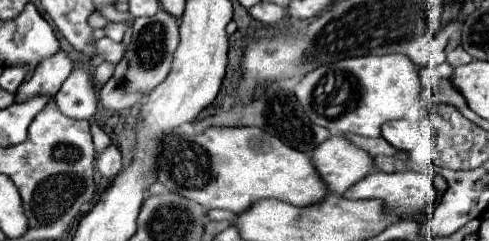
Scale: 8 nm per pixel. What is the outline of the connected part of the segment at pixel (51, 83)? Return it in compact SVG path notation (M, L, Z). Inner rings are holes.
M62 49L48 59L42 59L34 69L32 77L24 81L16 91L16 101L24 101L38 93L56 93L72 71L72 59Z

